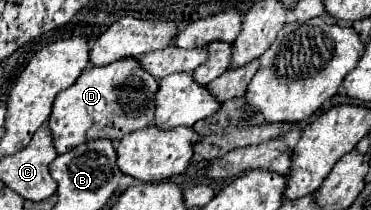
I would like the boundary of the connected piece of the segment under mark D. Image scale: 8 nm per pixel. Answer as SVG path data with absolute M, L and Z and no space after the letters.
M122 58L120 62L112 62L112 66L86 68L68 90L62 90L56 96L56 102L54 102L50 120L48 120L48 128L52 132L56 152L64 154L78 144L84 144L90 140L100 140L100 138L118 142L128 132L152 126L152 98L156 94L156 88L158 88L158 80L150 78L150 74L144 74L144 70L140 70L140 66L136 66L136 60Z

